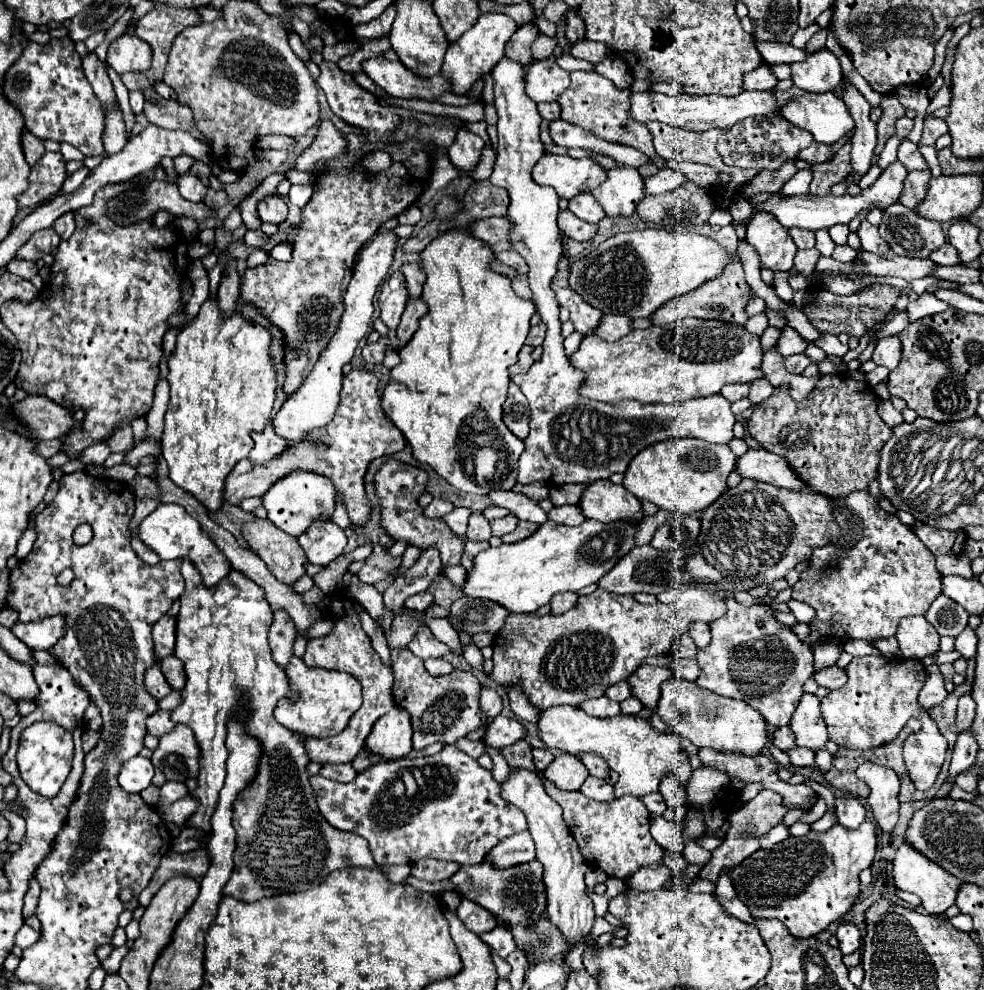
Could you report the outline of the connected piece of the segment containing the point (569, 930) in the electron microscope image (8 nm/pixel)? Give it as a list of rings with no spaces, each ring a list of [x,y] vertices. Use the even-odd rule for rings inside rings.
[[[515,770],[509,774],[507,782],[501,784],[501,796],[505,796],[507,802],[521,808],[529,822],[529,832],[537,846],[537,860],[543,864],[545,870],[545,886],[547,886],[547,918],[553,922],[569,948],[575,948],[583,942],[583,938],[591,932],[595,922],[593,902],[587,896],[587,886],[583,882],[583,876],[589,868],[587,860],[583,860],[579,846],[575,838],[571,836],[567,824],[561,816],[561,806],[545,792],[541,780],[531,770]]]

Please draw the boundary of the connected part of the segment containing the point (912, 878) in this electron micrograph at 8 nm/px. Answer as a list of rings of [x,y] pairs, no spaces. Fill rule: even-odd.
[[[907,844],[899,848],[899,852],[893,860],[893,878],[895,878],[895,886],[899,890],[917,894],[923,900],[923,908],[929,914],[943,914],[949,906],[953,906],[955,898],[957,898],[957,886],[961,886],[959,878],[951,876],[949,872],[945,872],[943,868],[939,868],[937,864],[933,864],[931,860],[927,860],[925,856],[921,856]]]

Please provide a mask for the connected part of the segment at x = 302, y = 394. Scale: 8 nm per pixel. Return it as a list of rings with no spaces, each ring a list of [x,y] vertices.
[[[385,232],[383,236],[373,240],[369,244],[369,248],[363,252],[361,260],[355,266],[349,288],[345,292],[345,298],[343,298],[345,300],[345,312],[341,316],[341,324],[337,326],[337,332],[333,334],[333,340],[329,340],[325,352],[321,352],[317,364],[313,366],[311,374],[305,378],[301,388],[293,396],[289,396],[287,402],[281,406],[281,410],[275,414],[273,428],[281,438],[287,440],[287,448],[301,444],[301,440],[305,440],[305,436],[311,430],[321,428],[321,426],[329,424],[329,420],[333,420],[333,416],[337,412],[337,404],[341,400],[343,366],[347,362],[351,362],[351,358],[355,356],[359,340],[369,334],[369,328],[373,322],[373,312],[375,312],[373,298],[375,298],[375,292],[377,292],[381,280],[385,278],[385,274],[393,262],[395,246],[397,246],[395,232]]]

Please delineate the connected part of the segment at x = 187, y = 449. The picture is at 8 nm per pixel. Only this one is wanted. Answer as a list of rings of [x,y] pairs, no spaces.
[[[207,298],[199,314],[177,334],[177,344],[169,356],[171,400],[165,412],[165,430],[161,436],[163,458],[169,464],[171,480],[201,500],[207,510],[219,510],[223,504],[223,482],[233,466],[247,458],[251,450],[251,432],[263,432],[271,422],[275,404],[277,370],[271,358],[271,332],[265,326],[249,322],[239,310],[225,316],[217,298]]]

